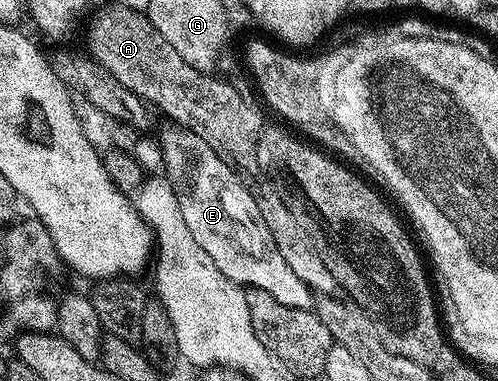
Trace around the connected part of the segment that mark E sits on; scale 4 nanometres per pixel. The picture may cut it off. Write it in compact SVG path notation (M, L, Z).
M181 124L170 125L159 135L165 157L163 170L173 185L183 220L187 228L191 228L191 236L195 236L199 248L215 260L215 266L223 276L238 286L254 286L263 292L271 292L281 304L313 310L314 293L299 276L295 276L295 272L291 272L291 268L287 268L287 260L283 260L271 236L271 228L267 228L263 212L259 212L259 204L242 175L213 150L203 136Z

